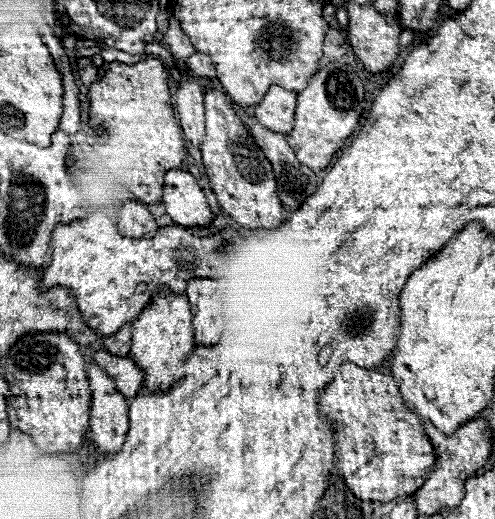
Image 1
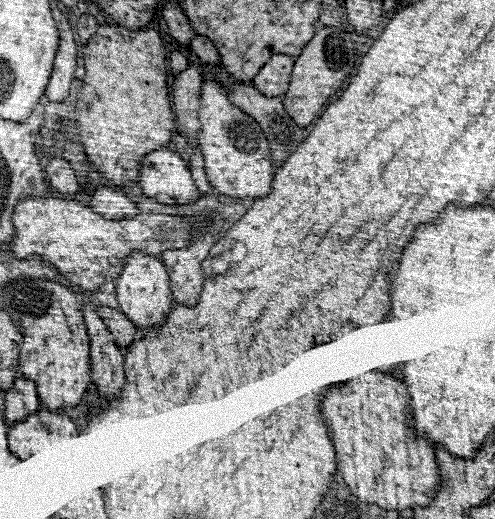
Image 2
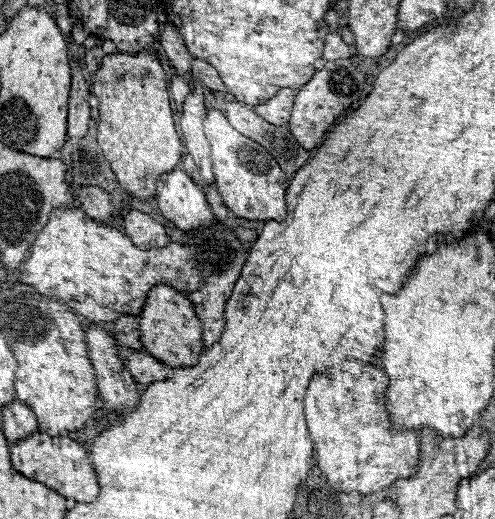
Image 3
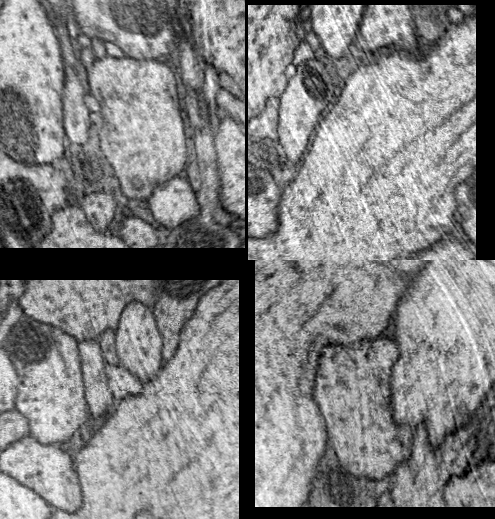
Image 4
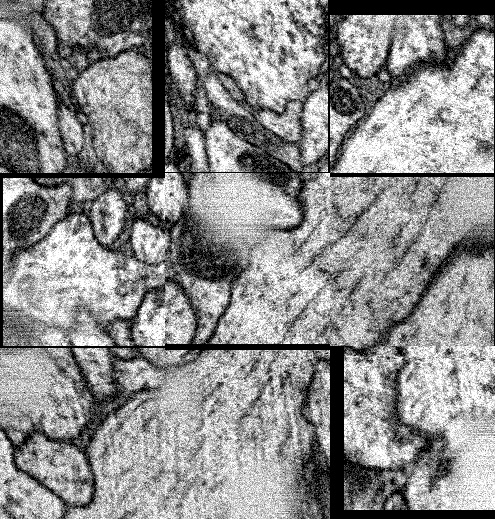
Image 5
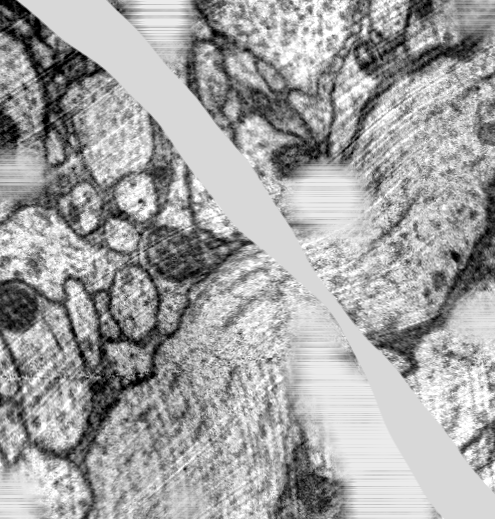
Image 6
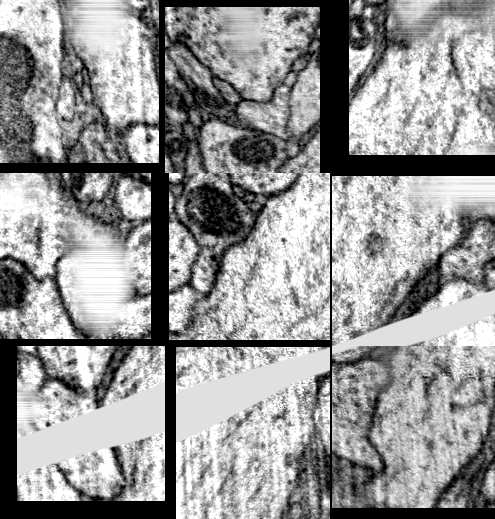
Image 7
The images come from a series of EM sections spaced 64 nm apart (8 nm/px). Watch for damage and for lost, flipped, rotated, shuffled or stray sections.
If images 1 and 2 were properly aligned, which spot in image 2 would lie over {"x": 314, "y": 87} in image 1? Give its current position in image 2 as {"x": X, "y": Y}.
{"x": 311, "y": 53}

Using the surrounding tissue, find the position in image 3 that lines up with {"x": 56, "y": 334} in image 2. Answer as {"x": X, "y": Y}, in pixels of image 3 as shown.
{"x": 53, "y": 365}

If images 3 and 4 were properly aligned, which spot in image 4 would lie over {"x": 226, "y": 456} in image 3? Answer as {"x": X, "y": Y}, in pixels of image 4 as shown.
{"x": 210, "y": 482}

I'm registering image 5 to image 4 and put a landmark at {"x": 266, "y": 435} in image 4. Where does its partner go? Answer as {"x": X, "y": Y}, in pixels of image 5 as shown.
{"x": 255, "y": 447}

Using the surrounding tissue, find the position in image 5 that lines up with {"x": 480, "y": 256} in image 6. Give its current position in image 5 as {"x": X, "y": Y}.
{"x": 466, "y": 249}

